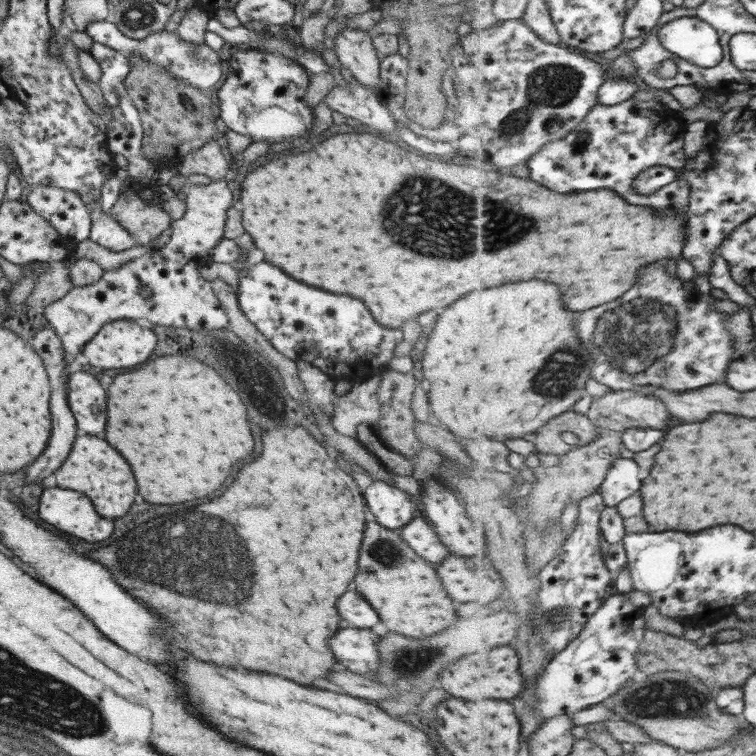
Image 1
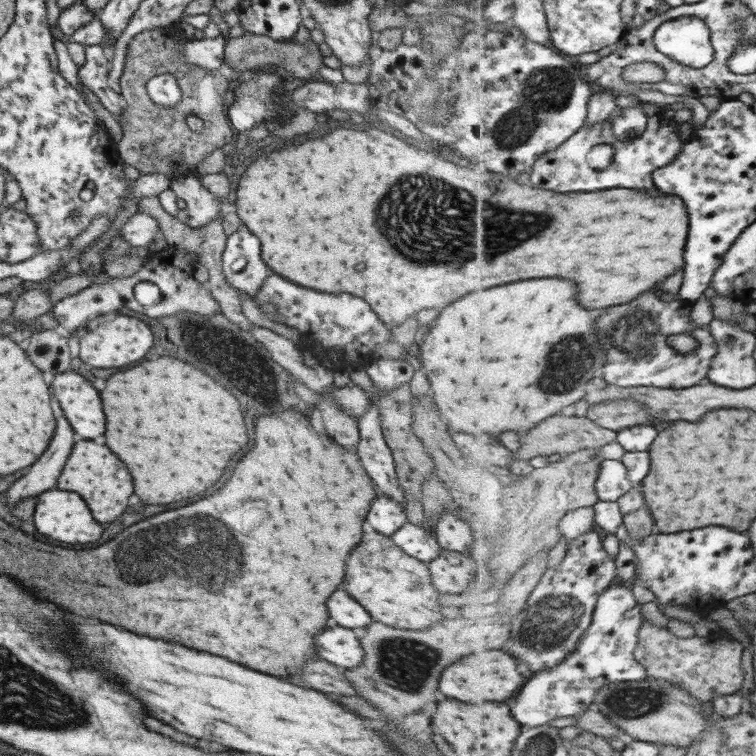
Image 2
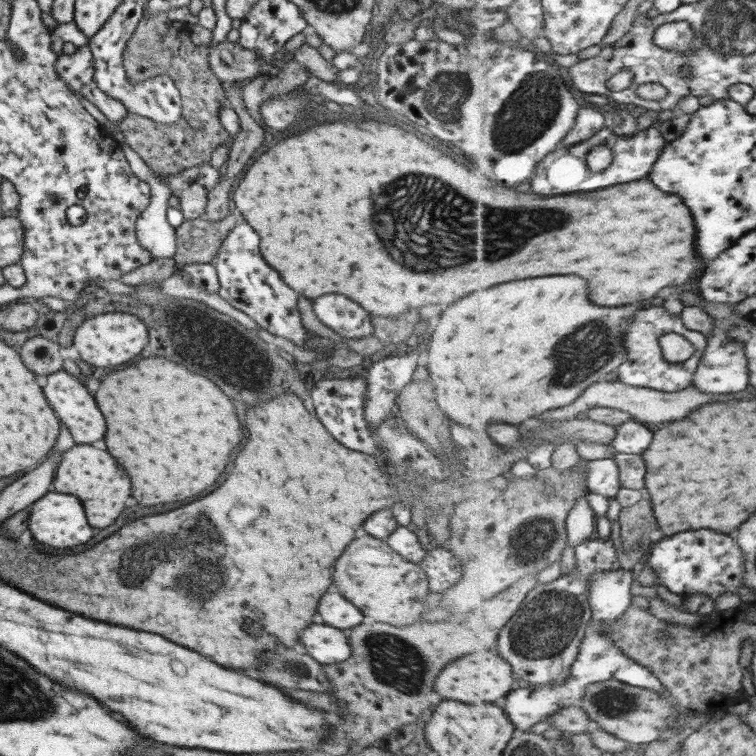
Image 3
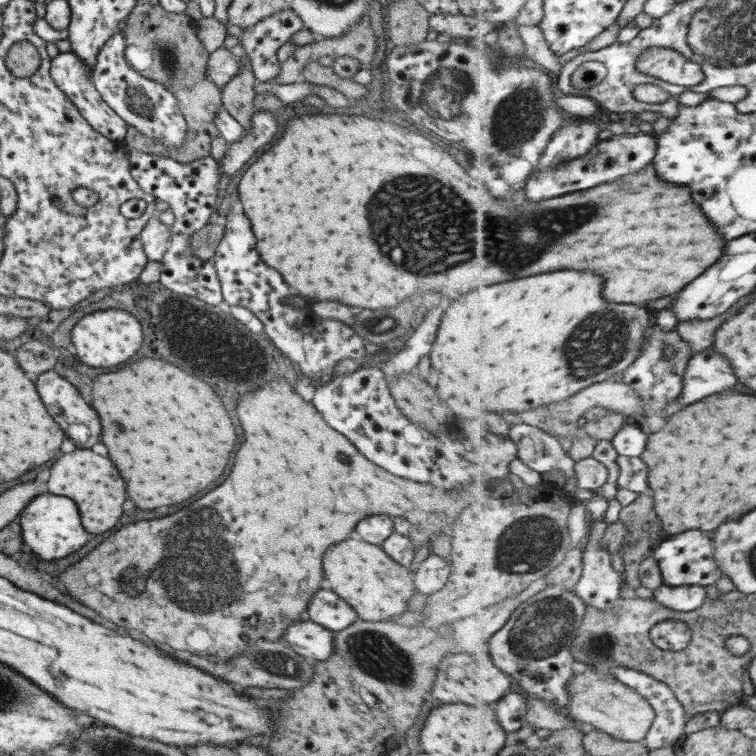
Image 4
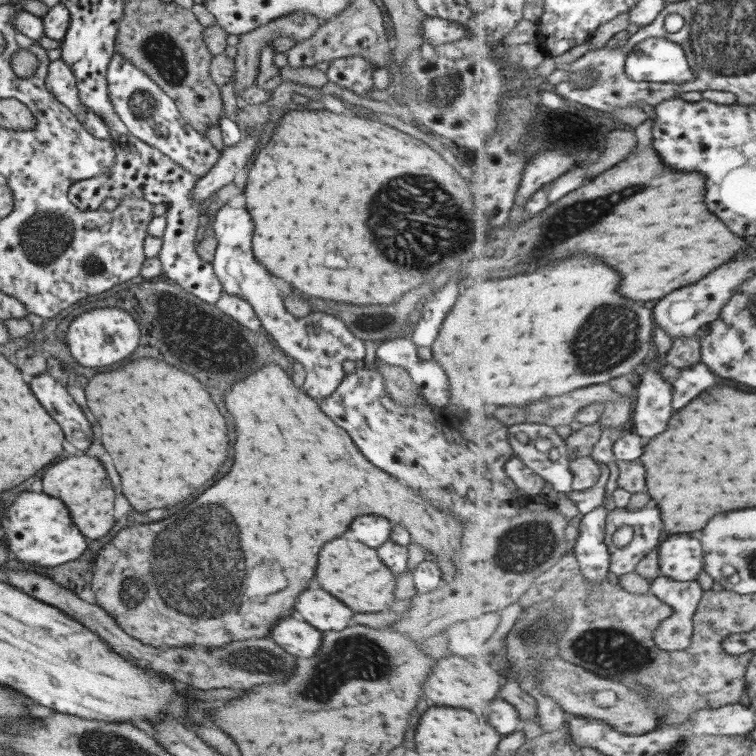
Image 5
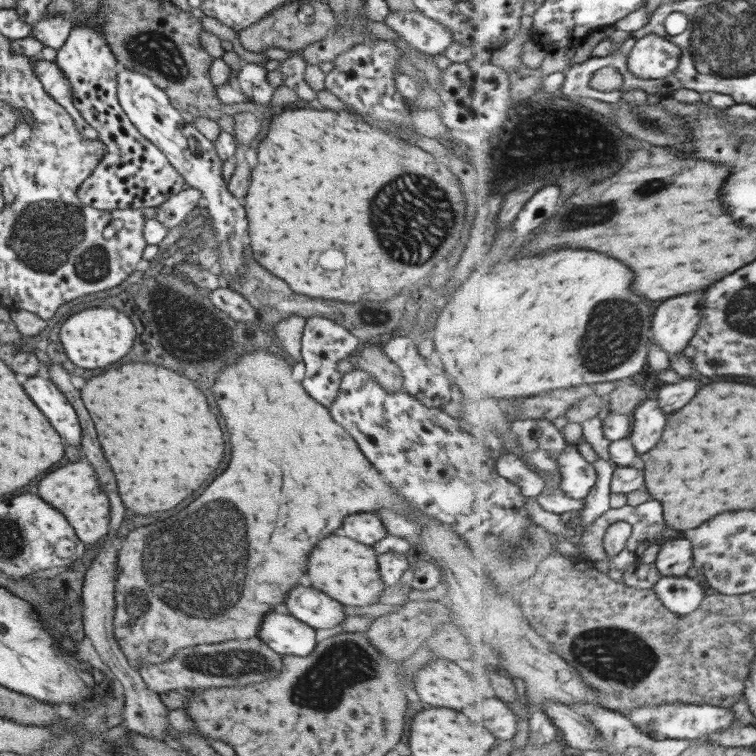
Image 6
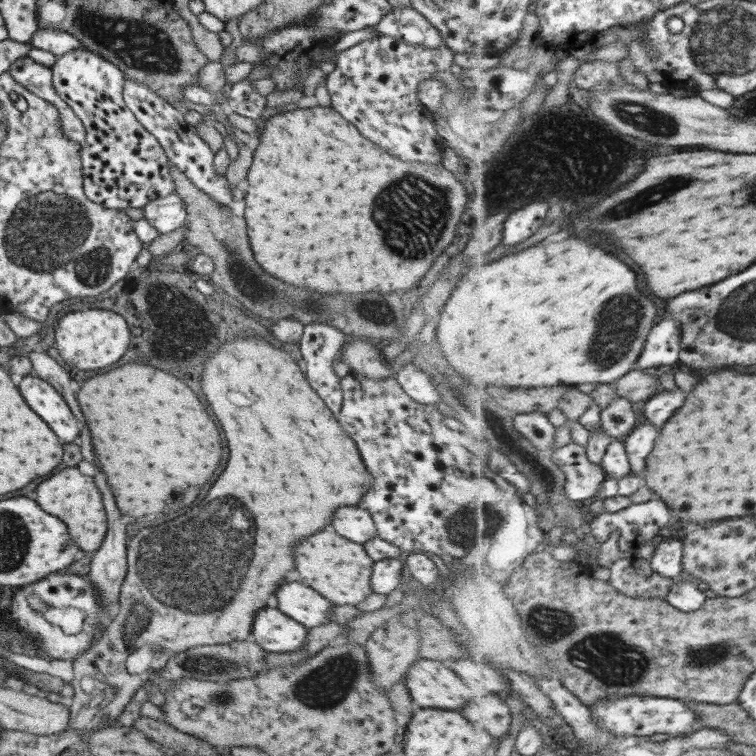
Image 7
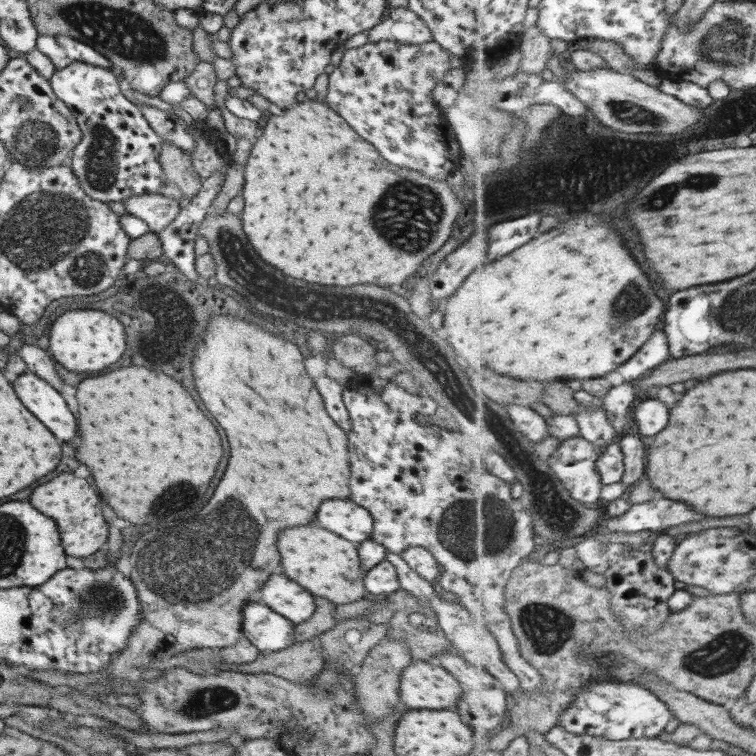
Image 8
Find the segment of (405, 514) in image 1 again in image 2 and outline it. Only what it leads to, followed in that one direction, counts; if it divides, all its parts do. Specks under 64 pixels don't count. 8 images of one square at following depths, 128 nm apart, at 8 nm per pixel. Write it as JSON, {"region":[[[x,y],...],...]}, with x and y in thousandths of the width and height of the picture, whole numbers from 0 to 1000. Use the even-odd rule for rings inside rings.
{"region":[[[499,651],[496,661],[491,661],[483,688],[493,701],[513,710],[537,692],[532,669],[504,651]]]}

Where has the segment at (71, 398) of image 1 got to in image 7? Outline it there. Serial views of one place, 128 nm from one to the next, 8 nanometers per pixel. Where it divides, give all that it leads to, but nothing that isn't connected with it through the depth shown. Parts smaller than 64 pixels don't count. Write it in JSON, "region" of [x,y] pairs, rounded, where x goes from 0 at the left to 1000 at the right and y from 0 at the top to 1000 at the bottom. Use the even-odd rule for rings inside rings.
{"region":[[[33,497],[25,508],[22,508],[30,529],[36,532],[36,537],[54,550],[54,556],[73,571],[73,577],[83,585],[97,585],[104,566],[102,566],[102,556],[97,553],[97,548],[91,545],[91,540],[86,537],[86,532],[81,529],[81,524],[57,503],[44,500],[44,497]]]}

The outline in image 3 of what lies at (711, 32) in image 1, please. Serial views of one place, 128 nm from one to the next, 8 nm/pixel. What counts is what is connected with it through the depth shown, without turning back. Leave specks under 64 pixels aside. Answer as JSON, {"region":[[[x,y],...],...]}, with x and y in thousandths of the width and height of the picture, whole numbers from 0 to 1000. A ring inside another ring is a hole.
{"region":[[[909,28],[885,29],[865,44],[869,61],[894,69],[917,69],[919,44]]]}

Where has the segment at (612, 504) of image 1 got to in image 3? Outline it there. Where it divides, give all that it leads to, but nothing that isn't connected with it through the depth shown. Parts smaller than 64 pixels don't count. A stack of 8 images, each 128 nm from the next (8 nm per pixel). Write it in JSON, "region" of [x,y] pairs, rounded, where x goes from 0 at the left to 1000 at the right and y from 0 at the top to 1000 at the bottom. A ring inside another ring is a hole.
{"region":[[[812,606],[787,607],[776,611],[776,643],[787,653],[815,660],[821,648],[820,620]]]}

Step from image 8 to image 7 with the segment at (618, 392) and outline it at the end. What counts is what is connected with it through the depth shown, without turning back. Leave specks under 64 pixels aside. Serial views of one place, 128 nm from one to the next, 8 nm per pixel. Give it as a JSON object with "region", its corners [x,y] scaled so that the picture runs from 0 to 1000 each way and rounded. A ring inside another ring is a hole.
{"region":[[[817,524],[806,540],[795,544],[795,562],[806,578],[823,582],[837,571],[843,561],[843,548],[837,542],[836,529]]]}

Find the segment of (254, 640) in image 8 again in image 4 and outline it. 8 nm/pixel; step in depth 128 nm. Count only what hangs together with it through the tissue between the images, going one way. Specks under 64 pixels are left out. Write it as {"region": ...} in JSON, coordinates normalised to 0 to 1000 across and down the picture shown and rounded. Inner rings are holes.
{"region":[[[414,823],[385,825],[374,844],[390,864],[414,874],[433,873],[440,862],[442,835],[433,833]]]}

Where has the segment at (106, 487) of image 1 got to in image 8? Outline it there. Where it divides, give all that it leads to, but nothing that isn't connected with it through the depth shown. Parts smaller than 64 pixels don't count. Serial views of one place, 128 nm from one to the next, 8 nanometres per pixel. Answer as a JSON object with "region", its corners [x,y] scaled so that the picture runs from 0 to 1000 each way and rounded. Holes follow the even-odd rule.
{"region":[[[83,624],[65,638],[49,643],[38,664],[44,672],[57,677],[60,683],[70,685],[75,690],[78,700],[78,713],[83,721],[87,734],[98,737],[112,737],[123,733],[127,728],[138,725],[142,712],[142,693],[134,683],[134,669],[131,669],[131,656],[120,646],[120,640],[112,632],[99,632],[91,624]]]}

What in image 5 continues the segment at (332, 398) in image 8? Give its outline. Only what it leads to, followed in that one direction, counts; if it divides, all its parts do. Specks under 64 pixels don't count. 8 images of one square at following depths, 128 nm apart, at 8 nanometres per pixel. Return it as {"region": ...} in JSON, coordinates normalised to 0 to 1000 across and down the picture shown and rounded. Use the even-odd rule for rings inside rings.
{"region":[[[299,269],[286,279],[279,296],[286,325],[276,349],[292,376],[294,386],[324,397],[335,407],[345,435],[361,447],[361,452],[377,470],[388,478],[393,476],[401,484],[403,499],[398,516],[403,516],[403,521],[417,529],[433,525],[454,500],[451,481],[456,476],[470,478],[483,471],[480,451],[472,447],[451,423],[437,415],[413,411],[409,418],[394,421],[388,419],[374,406],[369,381],[358,373],[353,357],[332,336],[335,294],[332,288],[316,288],[316,286],[319,280],[308,278]]]}

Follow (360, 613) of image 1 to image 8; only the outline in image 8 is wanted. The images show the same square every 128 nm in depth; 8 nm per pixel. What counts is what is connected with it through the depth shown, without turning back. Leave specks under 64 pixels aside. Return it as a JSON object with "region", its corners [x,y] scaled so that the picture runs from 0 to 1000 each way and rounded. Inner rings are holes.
{"region":[[[358,762],[343,782],[349,800],[390,827],[415,811],[414,787],[374,762]]]}

